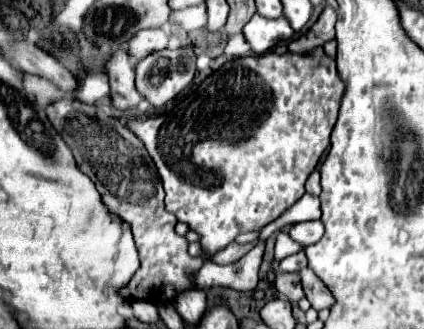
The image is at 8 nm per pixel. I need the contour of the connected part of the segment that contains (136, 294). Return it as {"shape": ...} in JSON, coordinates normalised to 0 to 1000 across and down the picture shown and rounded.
{"shape":[[[146,295],[118,313],[108,325],[108,350],[170,453],[193,526],[203,526],[222,550],[250,629],[311,684],[335,805],[311,854],[283,884],[288,903],[392,927],[406,921],[425,891],[458,884],[462,866],[453,842],[481,805],[481,787],[448,781],[439,726],[410,702],[420,666],[387,629],[387,574],[377,532],[325,416],[255,337],[165,295]]]}

